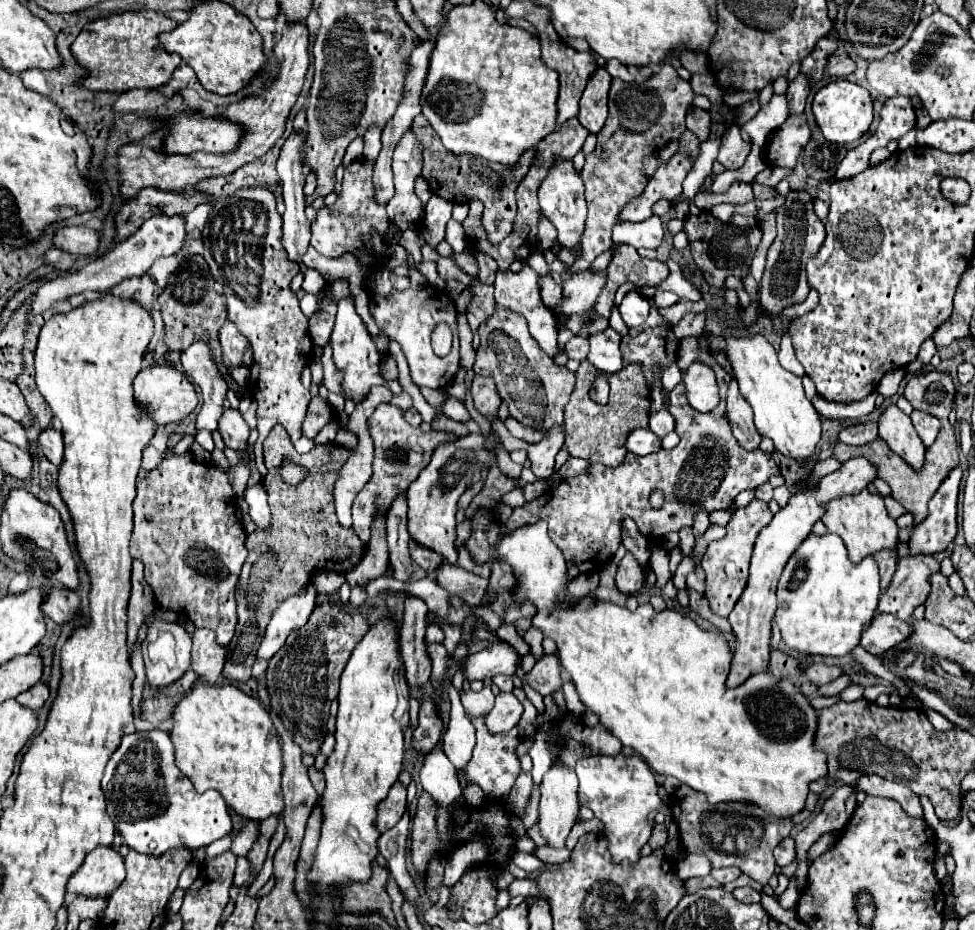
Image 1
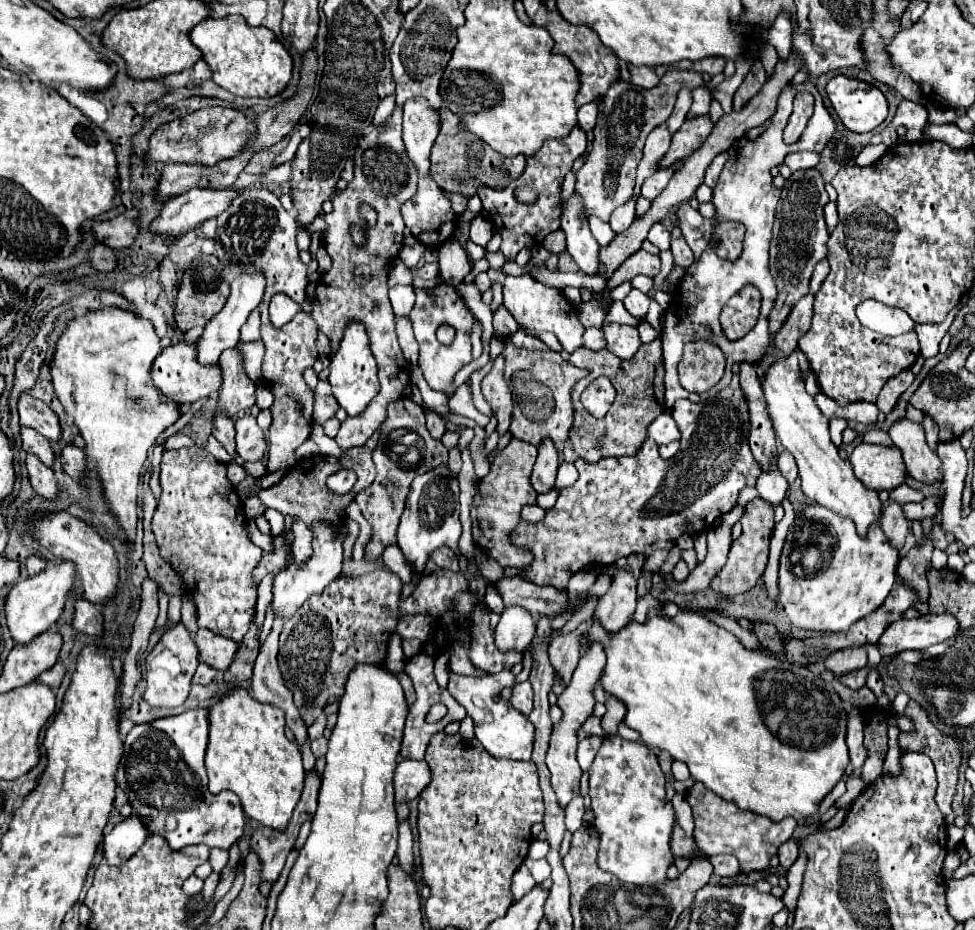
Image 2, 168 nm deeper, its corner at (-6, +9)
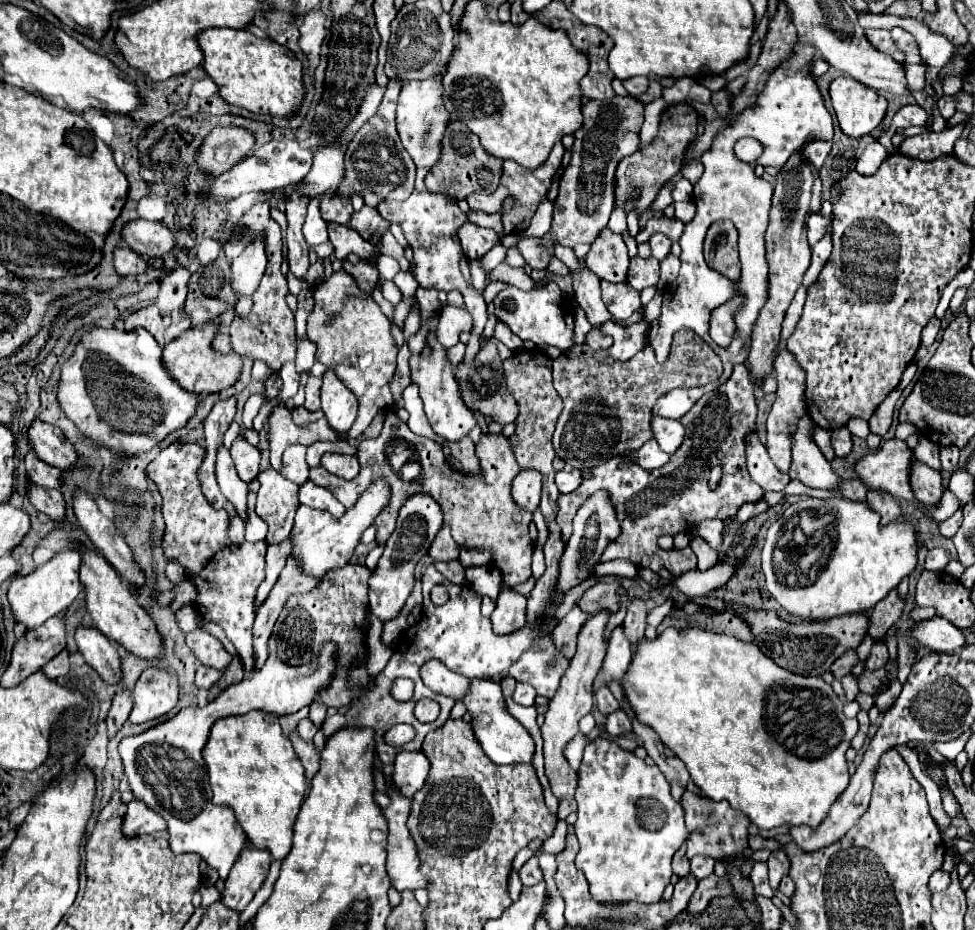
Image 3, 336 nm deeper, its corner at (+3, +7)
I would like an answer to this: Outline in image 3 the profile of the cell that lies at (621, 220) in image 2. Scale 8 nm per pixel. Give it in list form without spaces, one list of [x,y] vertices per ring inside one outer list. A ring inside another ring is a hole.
[[[603,229],[601,235],[591,243],[591,251],[585,257],[585,265],[599,279],[605,279],[609,283],[625,281],[629,255],[623,237],[615,235],[609,229]]]

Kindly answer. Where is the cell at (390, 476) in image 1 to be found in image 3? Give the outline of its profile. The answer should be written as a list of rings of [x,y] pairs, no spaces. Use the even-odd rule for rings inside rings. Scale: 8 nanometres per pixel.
[[[389,409],[381,435],[377,439],[363,439],[357,447],[357,459],[361,463],[361,471],[355,479],[341,479],[318,465],[310,469],[309,480],[329,489],[345,507],[353,507],[355,499],[359,499],[359,495],[373,483],[373,477],[385,477],[391,485],[391,503],[375,519],[379,545],[385,545],[385,541],[393,533],[399,509],[403,507],[405,499],[409,499],[409,495],[415,495],[415,493],[431,495],[439,503],[439,507],[443,509],[443,525],[451,527],[451,535],[453,535],[455,543],[463,549],[477,549],[477,547],[493,549],[493,565],[503,571],[505,585],[513,587],[513,585],[525,583],[531,577],[533,541],[531,541],[529,531],[527,531],[527,525],[531,523],[531,513],[519,509],[511,497],[511,483],[521,469],[513,457],[513,451],[509,447],[509,439],[503,435],[493,435],[493,433],[482,435],[475,447],[475,453],[485,475],[467,477],[465,473],[451,469],[451,465],[445,461],[441,445],[437,445],[431,439],[415,435],[407,427],[407,423],[399,421],[395,411]],[[391,441],[403,441],[419,455],[419,463],[421,463],[421,477],[419,479],[403,481],[401,475],[397,471],[393,471],[389,457],[387,457],[387,445]]]

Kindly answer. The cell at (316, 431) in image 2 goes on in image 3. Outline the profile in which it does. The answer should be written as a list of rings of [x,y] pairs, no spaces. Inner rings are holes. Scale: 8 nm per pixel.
[[[325,453],[323,459],[321,459],[321,465],[341,477],[341,479],[353,479],[357,473],[359,473],[359,461],[357,457],[351,457],[351,455],[339,455],[339,453]]]

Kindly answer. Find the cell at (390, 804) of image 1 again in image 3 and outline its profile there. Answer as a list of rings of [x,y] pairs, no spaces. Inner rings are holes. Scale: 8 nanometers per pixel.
[[[401,751],[395,759],[393,781],[399,791],[411,797],[415,791],[421,789],[429,773],[429,759],[423,751]]]

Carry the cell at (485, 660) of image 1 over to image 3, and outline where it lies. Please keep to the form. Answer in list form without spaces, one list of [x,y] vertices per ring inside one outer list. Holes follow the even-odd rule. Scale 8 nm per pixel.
[[[505,587],[499,593],[497,607],[491,615],[493,631],[499,635],[513,633],[525,625],[525,615],[527,615],[527,597],[511,587]]]

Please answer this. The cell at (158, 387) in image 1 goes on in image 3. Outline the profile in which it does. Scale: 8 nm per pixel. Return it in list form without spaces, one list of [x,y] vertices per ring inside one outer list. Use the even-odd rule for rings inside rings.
[[[213,321],[197,325],[197,327],[189,327],[183,335],[179,335],[171,343],[167,343],[165,349],[163,349],[165,369],[173,375],[173,379],[185,391],[195,393],[199,397],[209,395],[209,393],[219,393],[219,391],[235,385],[235,381],[241,375],[241,367],[243,367],[241,355],[237,355],[235,351],[219,353],[219,351],[213,349],[211,343],[213,343],[217,333],[219,333],[219,327]]]

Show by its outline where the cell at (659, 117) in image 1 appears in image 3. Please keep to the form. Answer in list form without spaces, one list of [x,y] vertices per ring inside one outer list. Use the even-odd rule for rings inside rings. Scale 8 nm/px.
[[[611,97],[605,103],[589,101],[583,105],[583,127],[575,133],[571,161],[561,177],[559,197],[555,201],[551,229],[543,237],[521,237],[517,247],[533,269],[547,269],[555,245],[573,247],[577,243],[593,243],[607,227],[615,205],[613,177],[617,163],[635,153],[639,147],[639,131],[643,125],[643,105],[633,97]]]

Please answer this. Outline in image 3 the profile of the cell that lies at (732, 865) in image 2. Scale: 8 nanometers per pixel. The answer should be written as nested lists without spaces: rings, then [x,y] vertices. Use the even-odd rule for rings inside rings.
[[[693,857],[691,859],[691,873],[695,875],[695,879],[709,877],[713,873],[713,865],[715,865],[715,859],[711,859],[711,857]]]

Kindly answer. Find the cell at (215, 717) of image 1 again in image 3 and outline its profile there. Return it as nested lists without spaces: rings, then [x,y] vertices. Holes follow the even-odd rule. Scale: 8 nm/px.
[[[251,711],[219,719],[203,749],[203,759],[209,771],[213,803],[233,809],[253,847],[269,849],[277,861],[285,859],[291,851],[293,821],[303,803],[307,781],[305,767],[291,741],[283,735],[279,717]]]

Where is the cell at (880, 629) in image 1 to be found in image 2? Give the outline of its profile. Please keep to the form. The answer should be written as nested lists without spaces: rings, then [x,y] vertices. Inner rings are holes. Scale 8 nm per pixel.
[[[920,615],[916,619],[898,619],[878,639],[878,651],[894,655],[904,649],[928,649],[934,643],[940,643],[952,637],[958,631],[958,621],[952,615]]]

